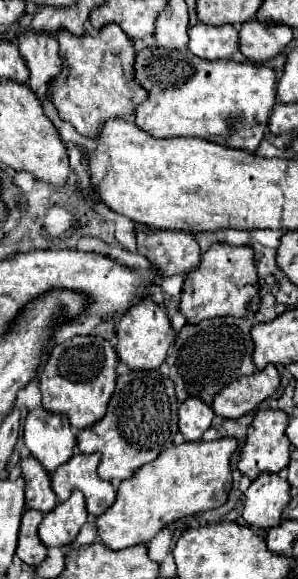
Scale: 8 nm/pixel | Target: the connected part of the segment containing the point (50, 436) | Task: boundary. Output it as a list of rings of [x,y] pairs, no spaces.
[[[40,407],[30,411],[24,421],[24,443],[52,475],[74,455],[76,435],[70,429],[68,417],[48,413]]]

